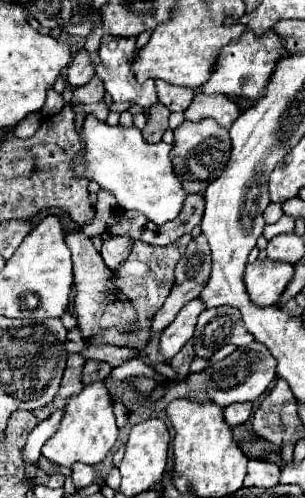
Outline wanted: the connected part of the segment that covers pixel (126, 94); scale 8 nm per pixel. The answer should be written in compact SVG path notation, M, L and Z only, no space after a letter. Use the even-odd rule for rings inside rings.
M103 38L97 54L101 58L101 72L97 74L101 76L105 92L113 98L113 102L135 102L143 106L145 112L157 102L153 80L139 84L135 72L131 70L135 56L135 38Z

